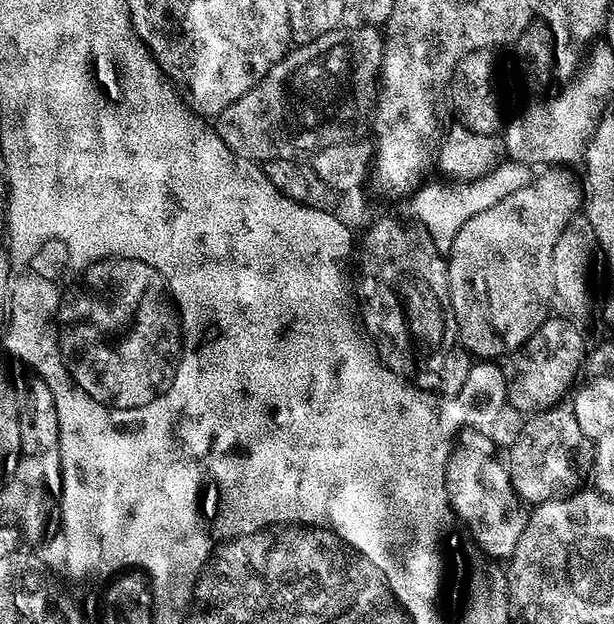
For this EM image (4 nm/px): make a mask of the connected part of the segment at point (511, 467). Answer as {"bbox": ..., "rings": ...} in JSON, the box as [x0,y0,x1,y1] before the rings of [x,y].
{"bbox":[506,406,593,505],"rings":[[[557,406],[544,412],[529,415],[520,433],[508,448],[506,467],[508,477],[525,505],[545,504],[547,500],[560,500],[581,491],[583,480],[589,479],[592,470],[593,441],[582,434],[578,418],[571,407]]]}

